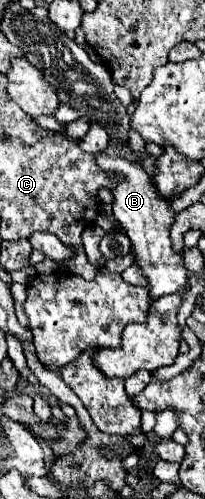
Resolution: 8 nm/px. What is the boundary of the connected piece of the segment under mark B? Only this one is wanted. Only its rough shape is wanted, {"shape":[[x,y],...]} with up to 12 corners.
{"shape":[[93,157],[117,183],[115,219],[151,299],[179,293],[183,259],[171,249],[175,213],[139,163]]}

